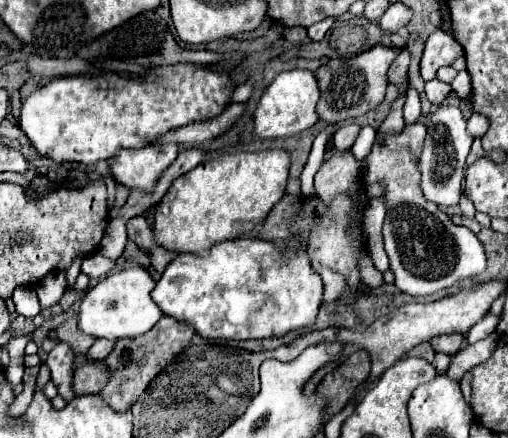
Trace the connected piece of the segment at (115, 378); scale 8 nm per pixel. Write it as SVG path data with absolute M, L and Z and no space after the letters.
M164 316L144 336L118 340L112 354L104 360L106 366L110 368L110 376L112 376L108 386L100 392L104 396L104 400L118 412L130 410L130 404L134 404L138 400L138 396L146 390L150 380L164 368L164 364L168 364L178 352L184 350L184 346L190 342L192 336L194 336L194 328L190 322L180 322L172 316Z

